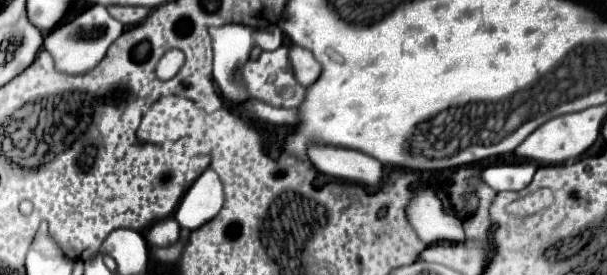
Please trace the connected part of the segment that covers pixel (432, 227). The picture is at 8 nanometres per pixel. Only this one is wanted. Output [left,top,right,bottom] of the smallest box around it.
[407,191,465,243]

